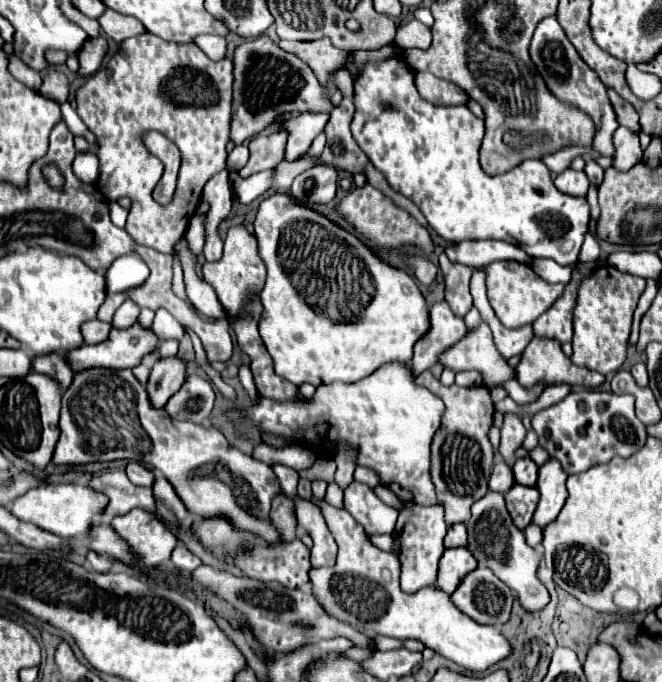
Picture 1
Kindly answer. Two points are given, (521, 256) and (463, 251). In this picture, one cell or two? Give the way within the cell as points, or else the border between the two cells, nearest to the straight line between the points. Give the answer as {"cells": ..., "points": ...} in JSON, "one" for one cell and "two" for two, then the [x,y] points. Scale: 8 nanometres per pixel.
{"cells":"one","points":[[482,256]]}

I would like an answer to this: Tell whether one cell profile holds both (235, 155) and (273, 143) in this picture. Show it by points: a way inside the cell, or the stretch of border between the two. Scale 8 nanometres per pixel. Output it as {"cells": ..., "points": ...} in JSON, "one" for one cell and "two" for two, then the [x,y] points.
{"cells":"two","points":[[238,169],[243,168],[247,164],[247,161],[249,160],[249,148],[247,143]]}

